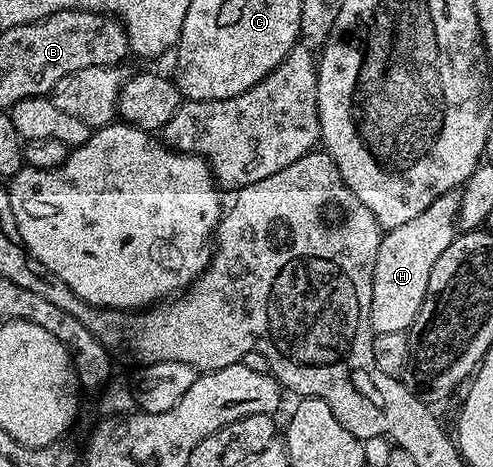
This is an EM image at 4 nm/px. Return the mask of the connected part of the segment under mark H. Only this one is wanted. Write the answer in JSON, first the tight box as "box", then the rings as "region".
{"box":[370,192,461,334],"region":[[[457,192],[440,195],[416,219],[383,232],[380,251],[376,251],[376,271],[372,279],[372,307],[370,326],[375,334],[400,332],[405,334],[413,325],[426,298],[428,275],[436,267],[436,259],[448,251],[456,236],[456,218],[461,205]]]}

